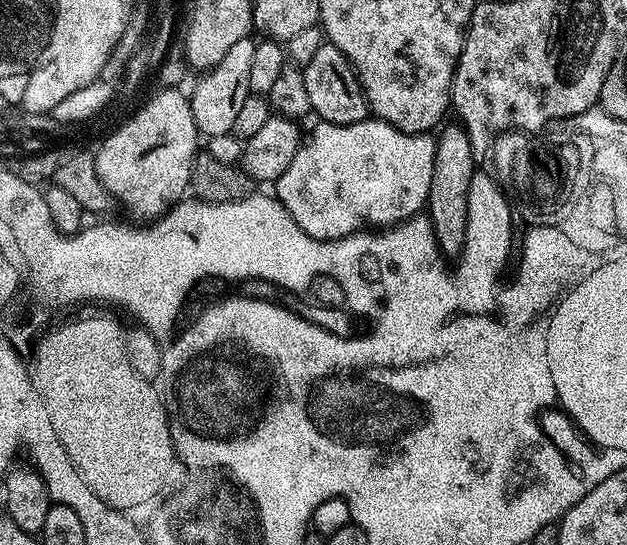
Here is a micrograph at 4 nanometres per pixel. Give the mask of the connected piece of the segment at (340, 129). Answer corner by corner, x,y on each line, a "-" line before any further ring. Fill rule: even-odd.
375,117
350,125
323,121
315,125
286,173
274,181
275,198
306,234
315,239
344,239
365,229
400,225
425,210
436,153
431,134
402,133

